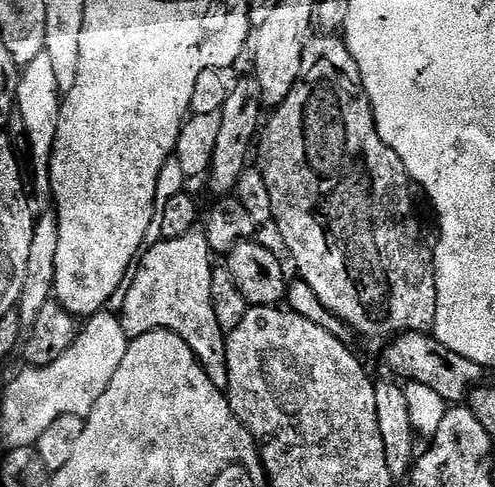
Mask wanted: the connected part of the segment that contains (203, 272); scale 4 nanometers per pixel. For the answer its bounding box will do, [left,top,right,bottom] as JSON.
[119,231,228,390]

